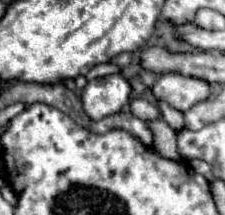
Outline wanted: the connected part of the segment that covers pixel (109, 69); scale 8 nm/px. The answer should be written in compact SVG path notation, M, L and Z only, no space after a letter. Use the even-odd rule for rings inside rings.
M104 63L104 65L98 65L94 67L86 77L88 79L98 79L98 77L106 77L106 75L114 75L114 73L120 73L122 69L120 67L114 67L112 63Z

